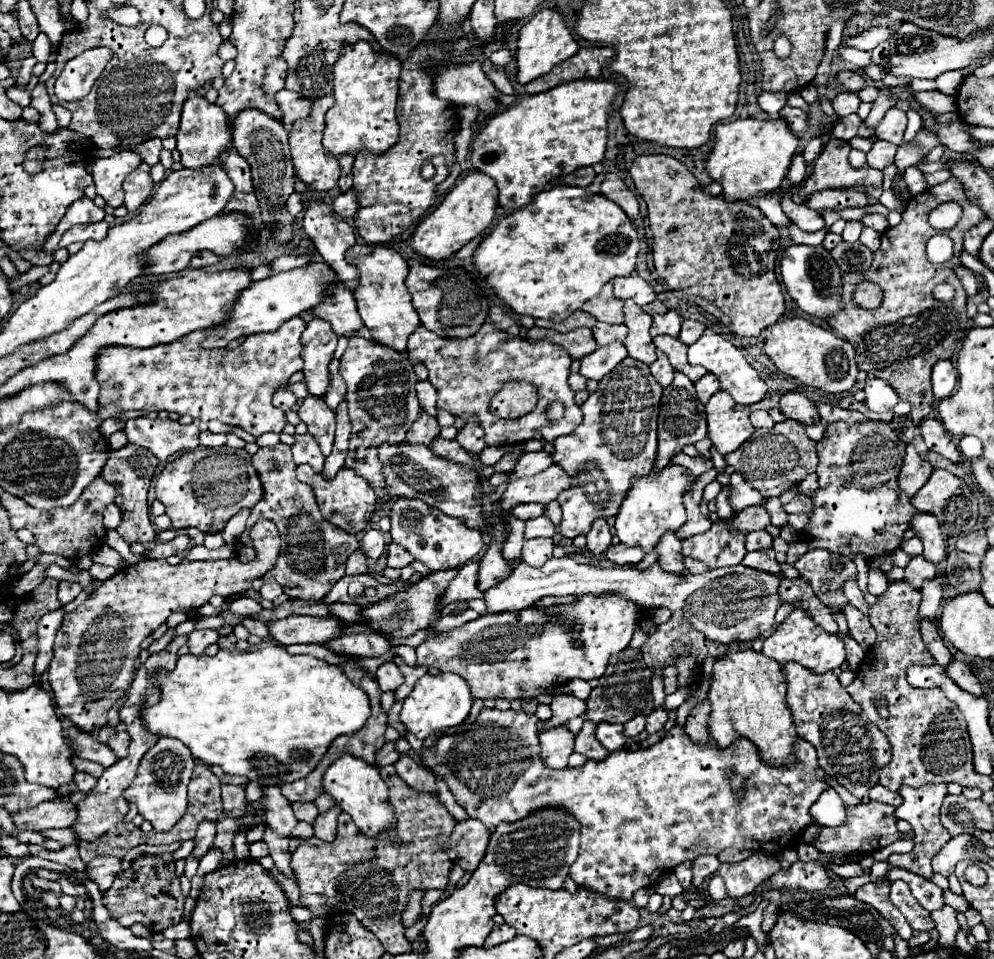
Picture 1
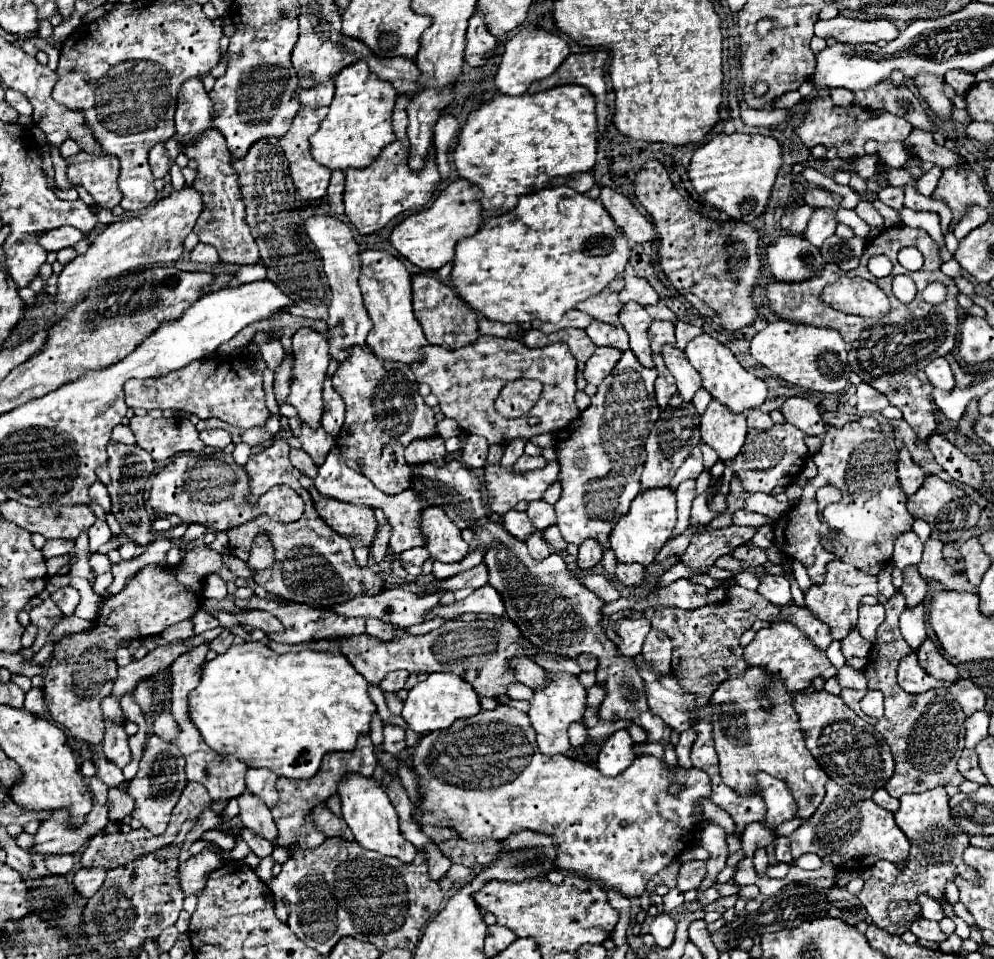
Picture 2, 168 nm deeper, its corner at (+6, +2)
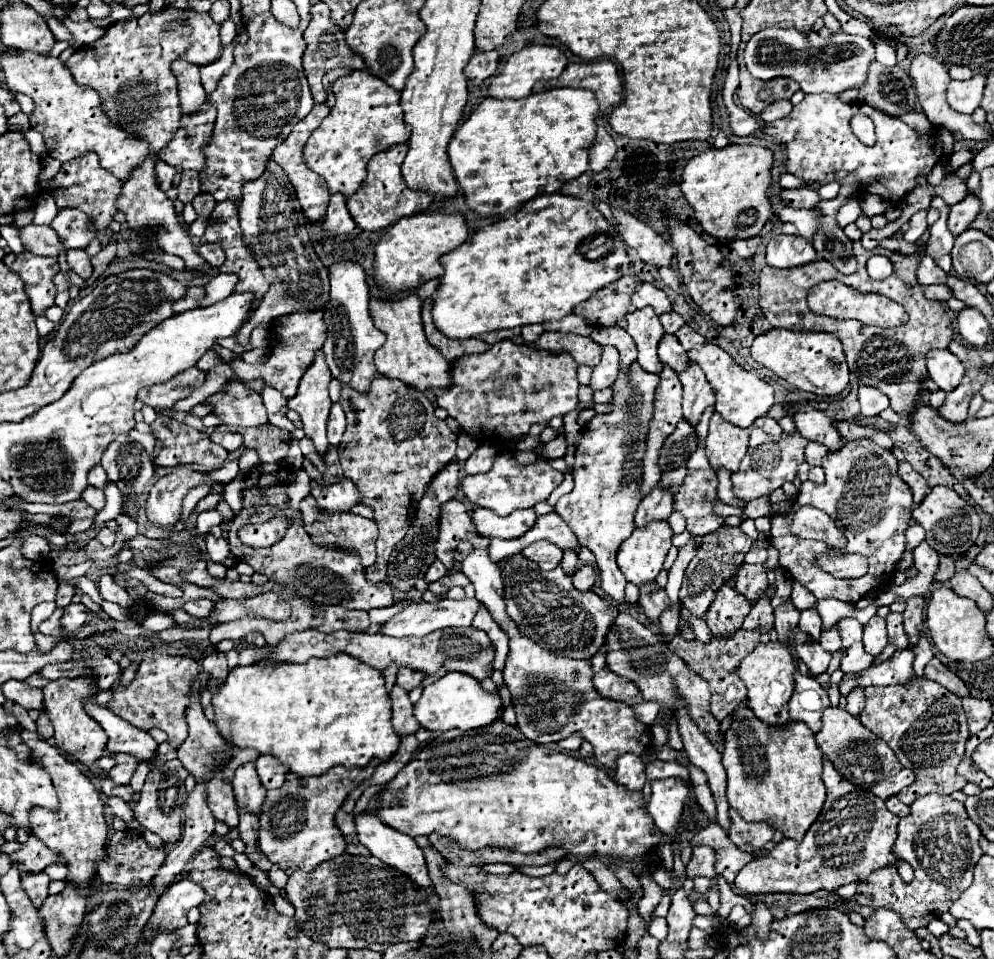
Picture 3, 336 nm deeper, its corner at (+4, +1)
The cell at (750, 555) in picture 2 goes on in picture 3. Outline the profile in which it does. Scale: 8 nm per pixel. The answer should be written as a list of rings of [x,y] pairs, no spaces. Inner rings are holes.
[[[740,564],[736,572],[736,592],[746,596],[750,602],[758,600],[766,590],[766,570],[762,564]]]

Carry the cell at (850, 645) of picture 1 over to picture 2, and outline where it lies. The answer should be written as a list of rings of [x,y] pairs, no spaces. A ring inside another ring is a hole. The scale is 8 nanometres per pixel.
[[[844,665],[842,669],[838,669],[836,679],[840,683],[840,687],[848,687],[848,689],[867,689],[867,679],[862,671],[856,671],[848,665]]]

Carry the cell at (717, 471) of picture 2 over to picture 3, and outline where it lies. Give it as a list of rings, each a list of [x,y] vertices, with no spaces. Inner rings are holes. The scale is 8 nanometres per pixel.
[[[714,500],[714,514],[718,514],[718,516],[740,516],[740,518],[744,518],[742,516],[742,508],[728,506],[722,500]]]

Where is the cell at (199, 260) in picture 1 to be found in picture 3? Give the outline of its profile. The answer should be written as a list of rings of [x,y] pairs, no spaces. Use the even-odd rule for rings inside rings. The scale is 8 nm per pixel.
[[[202,244],[200,248],[198,248],[198,254],[212,266],[212,268],[220,268],[222,266],[222,262],[224,262],[224,250],[220,248],[220,246],[216,246],[216,244]]]

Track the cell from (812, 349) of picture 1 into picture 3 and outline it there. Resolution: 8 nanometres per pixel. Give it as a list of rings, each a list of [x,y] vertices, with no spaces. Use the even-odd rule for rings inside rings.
[[[772,328],[754,338],[750,354],[756,362],[770,368],[776,376],[784,378],[798,390],[834,396],[848,386],[848,364],[842,342],[828,332],[792,332],[784,328]]]

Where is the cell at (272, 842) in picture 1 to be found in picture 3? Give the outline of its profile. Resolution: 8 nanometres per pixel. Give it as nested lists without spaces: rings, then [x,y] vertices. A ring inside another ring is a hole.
[[[242,764],[236,768],[234,772],[234,794],[236,794],[236,802],[242,810],[250,812],[250,814],[260,814],[262,810],[262,802],[266,798],[266,790],[256,774],[254,764]]]

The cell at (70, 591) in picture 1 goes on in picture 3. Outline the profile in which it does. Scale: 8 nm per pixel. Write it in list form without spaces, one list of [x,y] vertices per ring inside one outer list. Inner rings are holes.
[[[68,604],[64,608],[64,616],[62,616],[62,628],[64,628],[64,636],[72,636],[76,628],[80,628],[86,622],[88,610],[84,604]]]

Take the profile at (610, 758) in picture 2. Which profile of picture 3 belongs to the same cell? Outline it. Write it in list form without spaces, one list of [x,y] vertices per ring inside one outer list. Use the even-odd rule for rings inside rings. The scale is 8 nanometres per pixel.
[[[622,754],[616,758],[616,772],[614,772],[616,782],[628,786],[630,790],[642,790],[646,784],[646,774],[644,774],[644,764],[636,754]]]

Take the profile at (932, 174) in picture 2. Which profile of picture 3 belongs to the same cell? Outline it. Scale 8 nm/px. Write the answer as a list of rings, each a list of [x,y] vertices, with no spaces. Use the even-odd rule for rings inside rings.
[[[958,150],[958,152],[952,152],[952,154],[950,154],[948,166],[950,166],[950,170],[956,170],[956,168],[960,168],[962,164],[970,162],[970,160],[972,160],[972,152],[970,152],[970,150]]]

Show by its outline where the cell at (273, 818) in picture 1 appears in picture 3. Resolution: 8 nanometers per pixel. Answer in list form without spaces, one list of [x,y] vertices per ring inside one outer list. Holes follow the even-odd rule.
[[[260,756],[256,760],[256,772],[266,790],[280,788],[284,782],[284,776],[286,776],[284,766],[280,766],[280,762],[276,762],[276,758],[272,758],[272,756]]]

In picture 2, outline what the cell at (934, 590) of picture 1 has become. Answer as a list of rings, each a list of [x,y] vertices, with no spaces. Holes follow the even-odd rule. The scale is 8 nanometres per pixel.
[[[920,603],[914,609],[906,609],[900,615],[900,633],[906,639],[906,643],[912,647],[912,651],[918,651],[918,645],[926,639],[926,605]]]

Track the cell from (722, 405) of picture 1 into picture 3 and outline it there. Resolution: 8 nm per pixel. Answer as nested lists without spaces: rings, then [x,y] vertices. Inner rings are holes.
[[[718,412],[710,418],[710,428],[706,436],[706,454],[714,470],[720,466],[736,472],[748,448],[748,428],[732,426]]]

